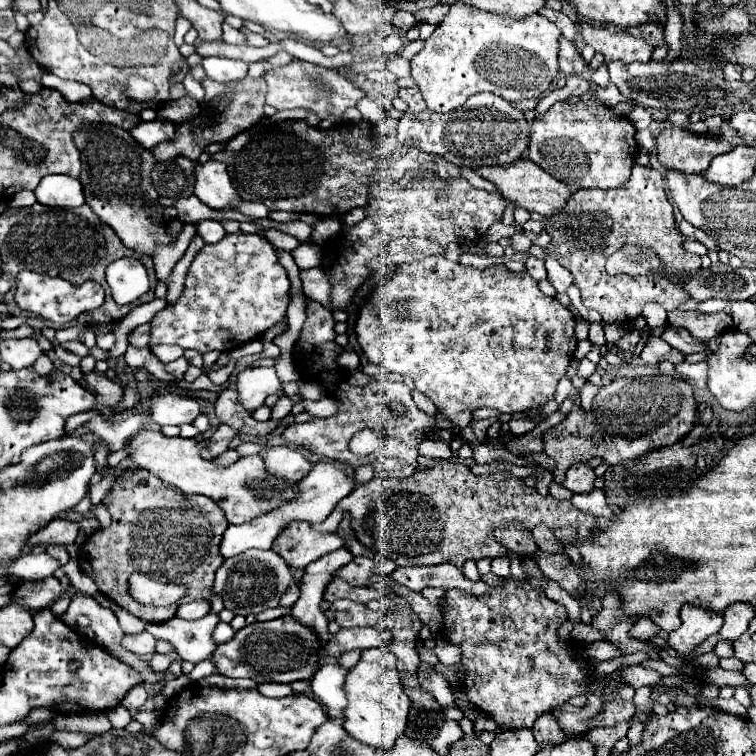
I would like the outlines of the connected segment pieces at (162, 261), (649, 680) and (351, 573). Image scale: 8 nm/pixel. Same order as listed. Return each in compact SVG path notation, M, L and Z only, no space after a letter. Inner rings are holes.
M185 224L183 230L179 232L175 244L171 244L171 246L157 246L155 248L153 264L155 264L155 276L157 276L157 280L161 280L161 282L167 284L173 266L185 254L185 250L187 250L187 246L189 246L189 242L191 242L193 236L195 236L195 226L193 224Z
M629 666L629 668L625 668L625 670L621 672L621 678L623 678L627 684L635 686L635 688L655 686L655 684L659 684L659 682L663 680L663 676L661 676L659 672L647 670L647 668L643 668L643 666Z
M355 556L351 564L339 568L335 572L335 576L341 576L343 580L351 582L353 586L367 586L369 578L375 574L375 566L377 562L373 558L365 558L365 556Z

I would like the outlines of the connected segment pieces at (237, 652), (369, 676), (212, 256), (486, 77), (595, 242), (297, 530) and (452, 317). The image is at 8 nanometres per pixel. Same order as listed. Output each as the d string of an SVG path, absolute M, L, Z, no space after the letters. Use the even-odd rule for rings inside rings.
M291 614L281 616L271 622L257 622L239 630L233 640L219 644L211 660L219 674L227 678L251 678L259 684L263 682L283 682L291 684L295 680L311 680L321 666L325 654L325 644L319 640L315 630L297 622Z
M369 648L361 654L359 664L349 670L345 680L349 704L343 728L351 734L351 738L379 750L391 750L395 746L395 740L405 732L411 706L409 696L403 692L395 662L397 660L389 648Z
M227 234L217 244L205 244L195 256L189 274L185 278L185 290L177 304L163 308L151 320L151 344L177 344L181 348L193 348L201 354L218 350L230 351L249 340L261 338L265 330L285 320L289 304L289 280L285 268L279 264L277 250L261 234Z
M455 2L445 20L425 40L425 48L411 60L411 76L427 108L437 114L457 110L477 92L493 92L509 102L539 98L549 90L559 70L559 36L559 28L539 14L515 20Z
M635 164L629 180L621 188L577 190L569 204L549 218L545 230L553 238L547 246L549 254L553 254L557 262L573 274L575 284L581 290L583 304L597 310L603 316L603 322L631 322L641 314L647 302L659 302L665 310L677 310L689 300L685 278L699 272L699 258L681 248L683 240L677 232L673 206L665 194L665 180L649 166ZM625 244L640 245L655 252L665 276L657 272L637 277L625 274L622 278L609 276L605 260Z
M289 522L273 542L273 552L285 558L289 566L305 568L309 562L345 546L337 532L317 532L309 522Z
M423 258L419 262L413 264L399 264L393 268L391 274L387 274L383 278L383 286L379 288L379 292L373 292L359 308L359 318L355 324L355 334L357 334L357 342L361 346L361 350L365 352L365 356L373 362L383 366L387 372L397 372L403 376L411 376L415 382L415 388L419 392L423 392L427 398L433 400L433 404L437 406L437 410L447 416L455 428L465 428L471 424L473 420L473 412L477 408L495 408L501 414L515 414L515 412L525 412L531 410L535 406L543 406L549 400L553 400L555 388L559 384L559 380L565 376L569 362L573 360L573 352L575 352L575 336L573 336L573 314L569 312L569 308L565 308L557 298L549 298L545 296L535 278L529 278L527 272L519 274L519 272L511 272L505 264L495 264L495 266L487 266L487 268L473 268L473 266L465 266L459 262L451 262L447 258Z

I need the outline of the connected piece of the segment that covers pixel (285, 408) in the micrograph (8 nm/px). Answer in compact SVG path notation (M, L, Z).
M281 396L281 398L277 400L277 404L271 408L271 420L281 420L283 416L287 416L287 414L291 412L291 408L293 408L291 398Z

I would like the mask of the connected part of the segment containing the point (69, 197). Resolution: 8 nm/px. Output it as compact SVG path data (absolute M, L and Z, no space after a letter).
M45 176L35 188L39 204L57 206L57 208L75 208L83 206L83 188L77 178L71 176Z

